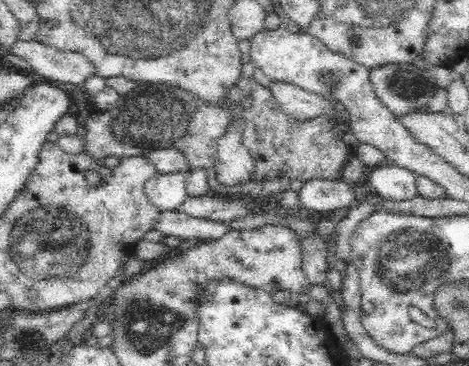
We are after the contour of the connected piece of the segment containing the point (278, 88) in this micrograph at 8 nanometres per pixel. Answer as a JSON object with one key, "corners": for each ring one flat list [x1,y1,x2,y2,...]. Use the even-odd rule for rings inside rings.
{"corners":[[272,81,270,91,275,100,289,117,298,121,310,120,316,116,327,114,331,116,335,128,337,128,337,112,333,104,324,98,304,91,292,84]]}

